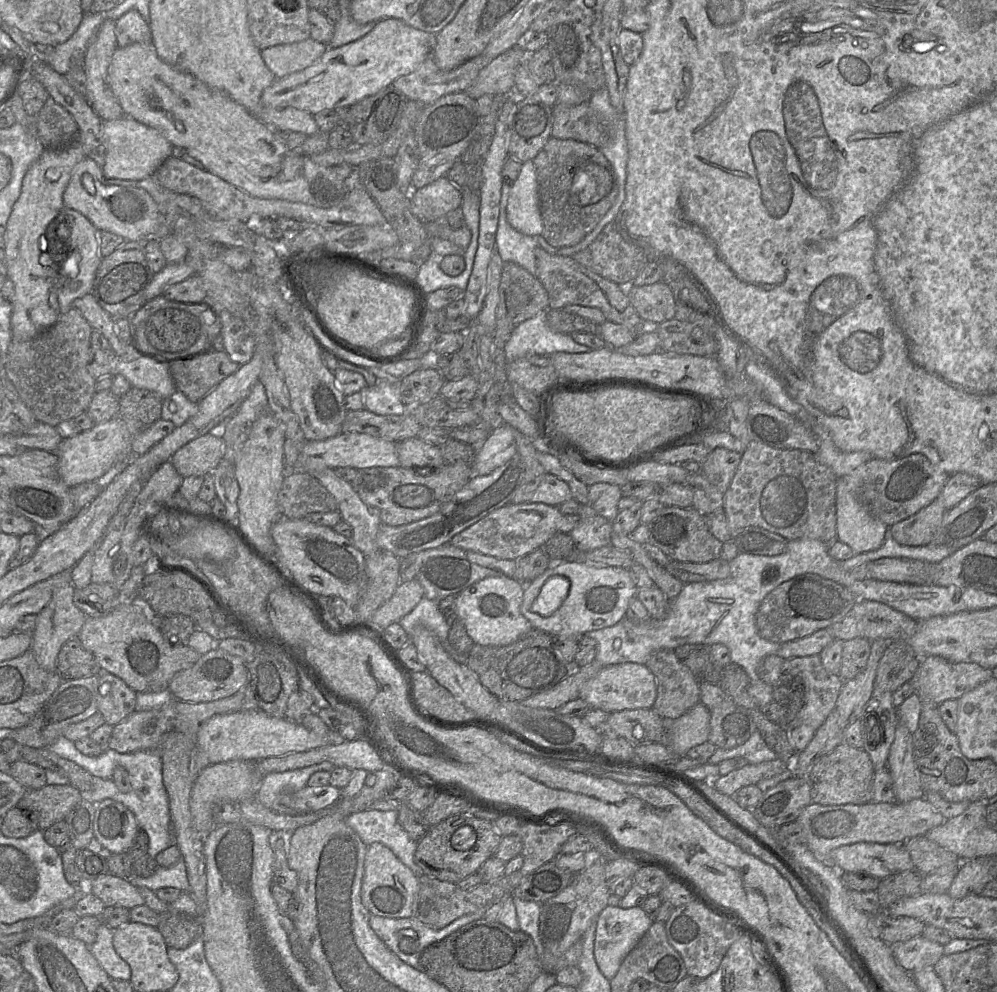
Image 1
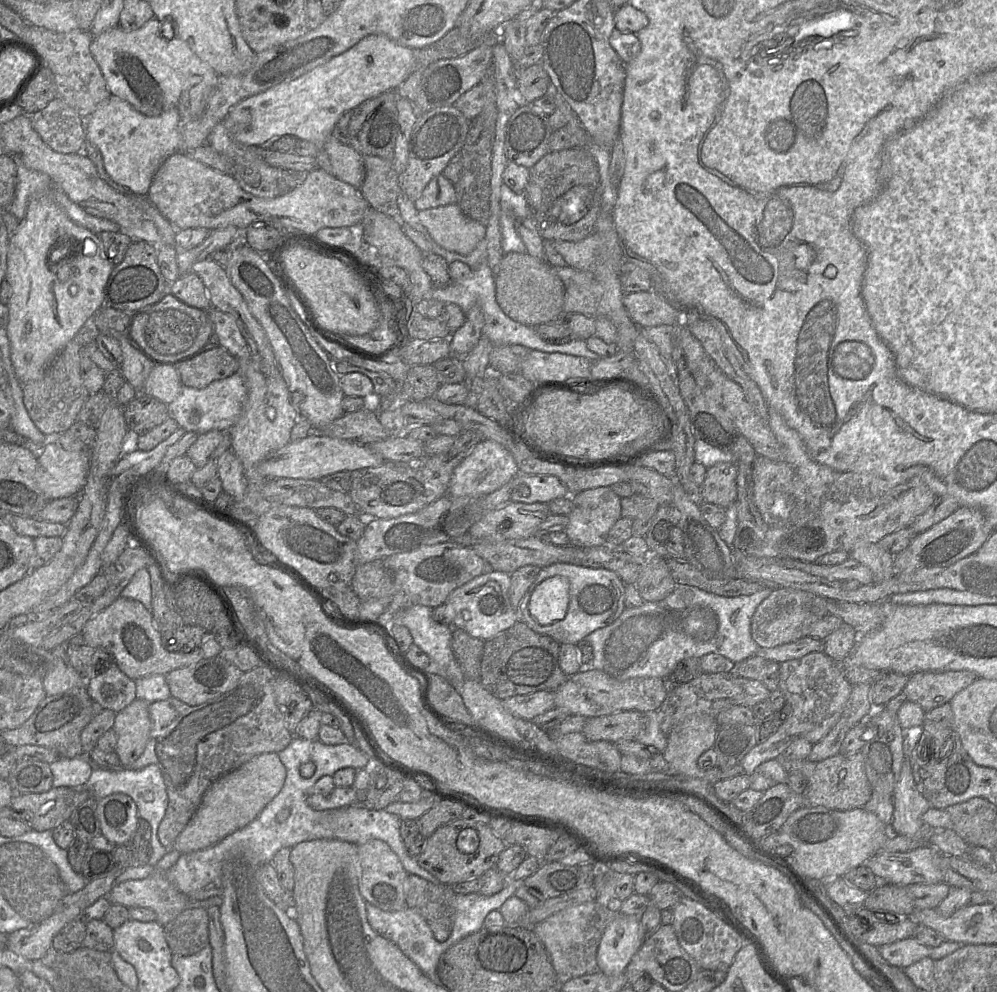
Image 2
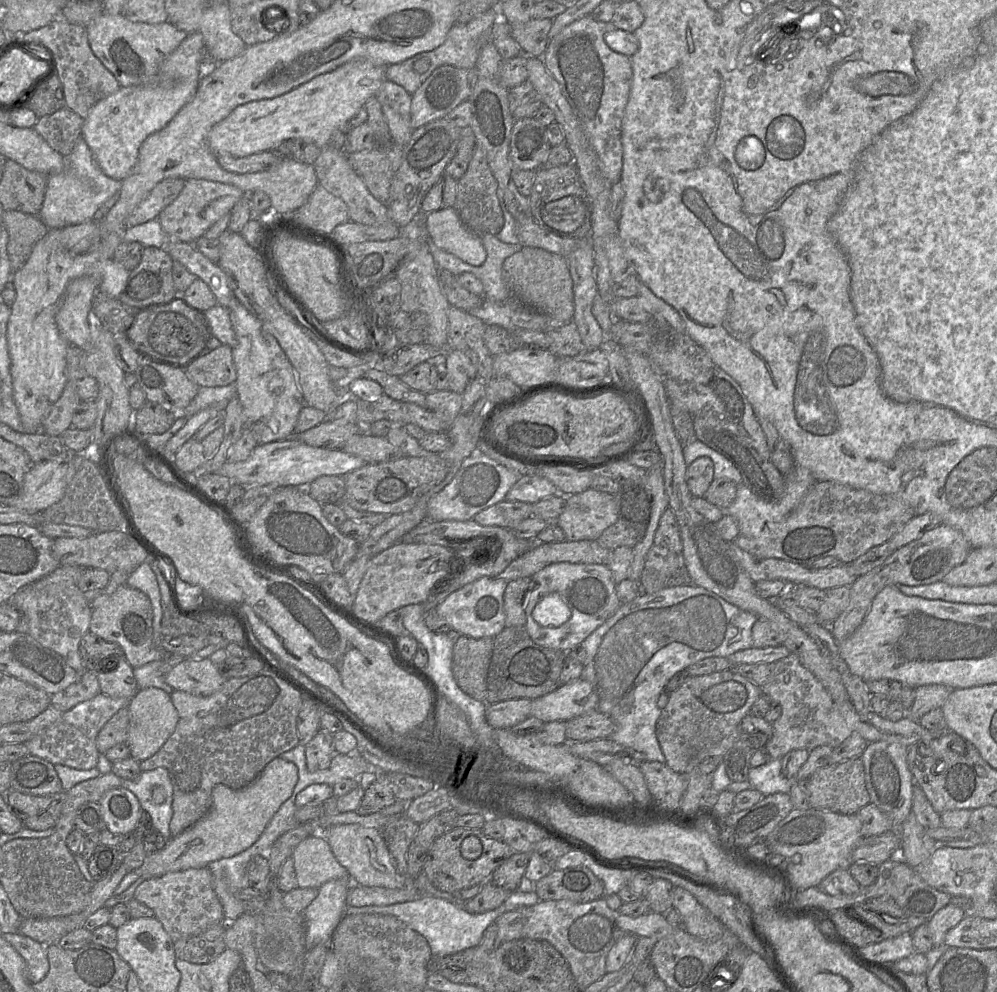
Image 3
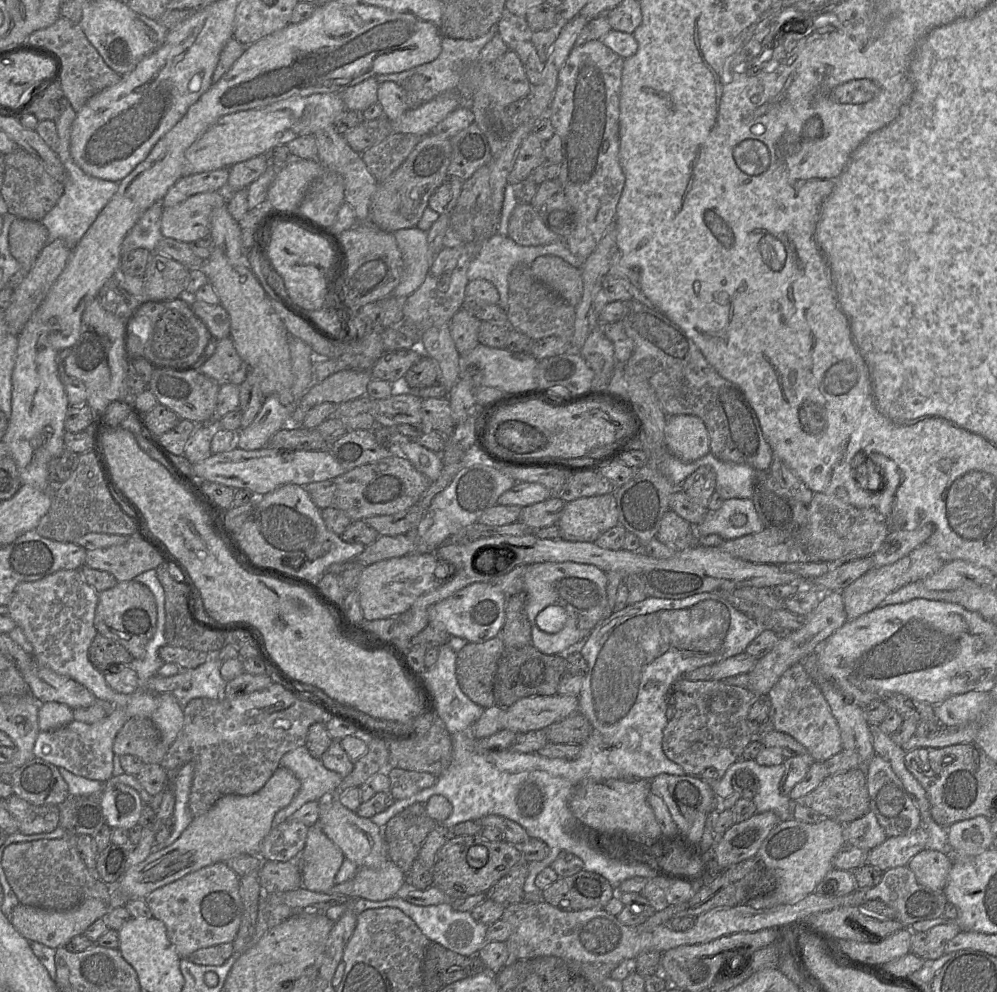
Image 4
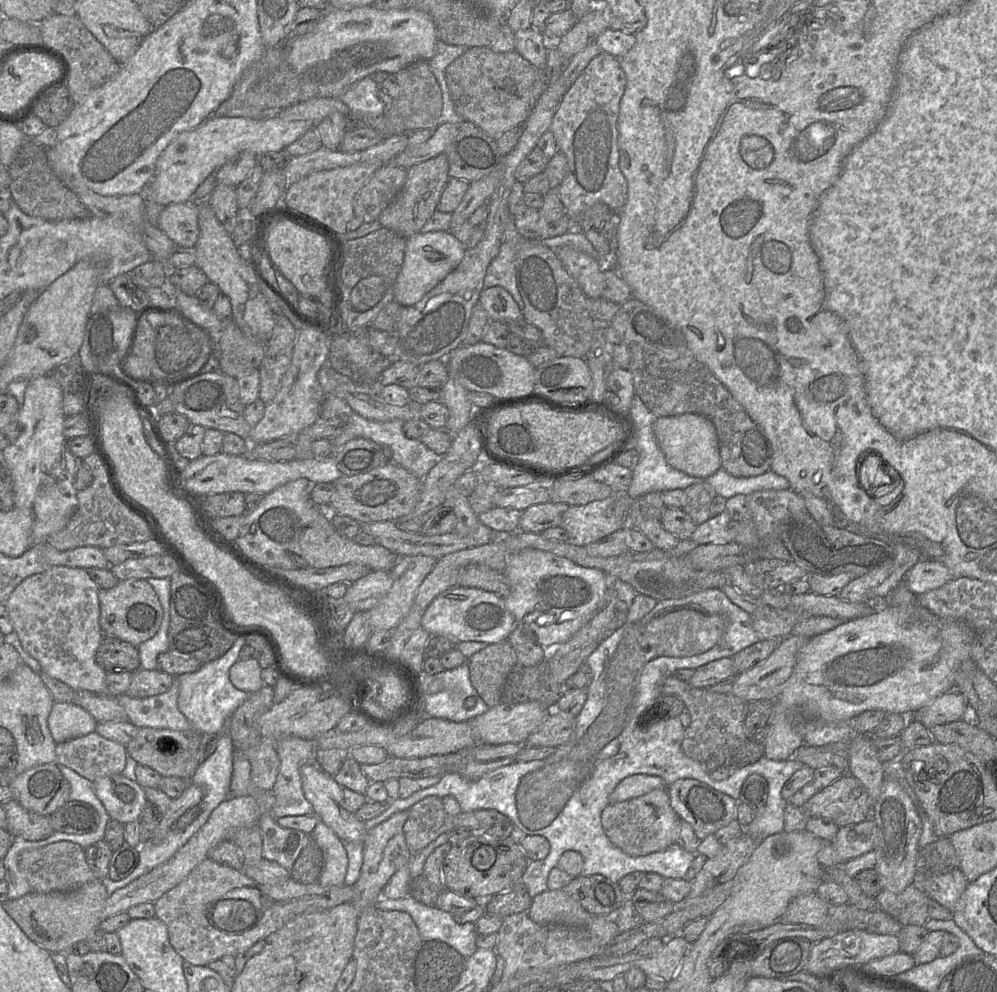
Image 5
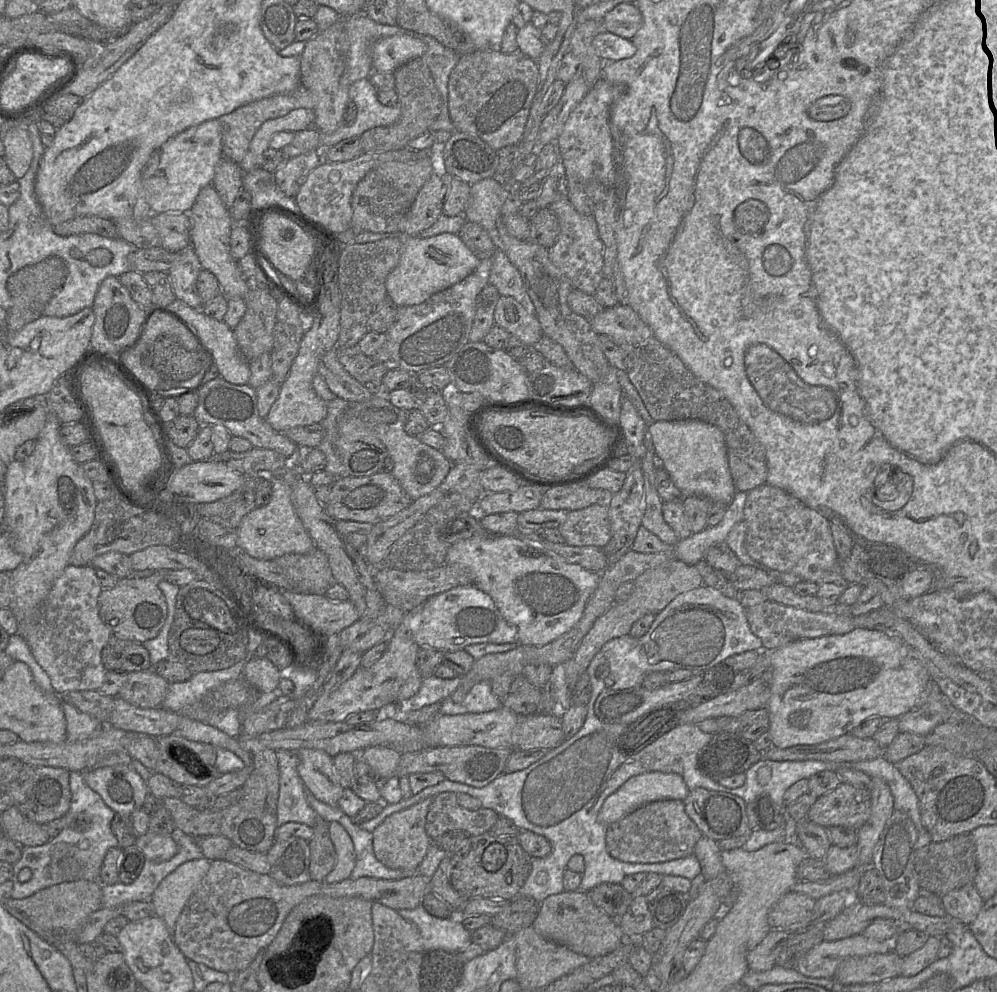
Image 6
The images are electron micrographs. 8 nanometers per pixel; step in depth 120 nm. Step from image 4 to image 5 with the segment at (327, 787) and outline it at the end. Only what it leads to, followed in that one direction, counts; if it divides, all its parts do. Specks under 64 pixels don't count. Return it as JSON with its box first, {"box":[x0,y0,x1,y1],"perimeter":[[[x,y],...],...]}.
{"box":[272,736,317,819],"perimeter":[[[286,736],[277,741],[276,751],[280,764],[272,787],[275,796],[272,815],[279,819],[312,814],[313,806],[305,798],[302,789],[300,767],[308,763],[317,764],[314,742],[297,736]]]}

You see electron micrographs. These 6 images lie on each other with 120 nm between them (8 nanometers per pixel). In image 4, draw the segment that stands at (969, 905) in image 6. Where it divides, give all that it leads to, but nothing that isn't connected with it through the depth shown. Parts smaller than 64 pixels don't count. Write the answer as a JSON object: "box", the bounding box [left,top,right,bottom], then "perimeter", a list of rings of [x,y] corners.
{"box":[908,849,952,892],"perimeter":[[[924,849],[909,861],[908,866],[920,884],[943,892],[952,861],[952,855]]]}

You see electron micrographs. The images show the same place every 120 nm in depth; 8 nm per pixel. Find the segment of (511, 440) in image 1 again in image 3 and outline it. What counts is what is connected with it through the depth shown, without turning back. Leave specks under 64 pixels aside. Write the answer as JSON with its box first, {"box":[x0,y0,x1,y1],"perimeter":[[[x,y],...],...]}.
{"box":[425,448,520,520],"perimeter":[[[477,448],[463,460],[452,481],[429,501],[425,520],[472,520],[477,513],[505,500],[506,494],[520,477],[517,472],[497,463]]]}

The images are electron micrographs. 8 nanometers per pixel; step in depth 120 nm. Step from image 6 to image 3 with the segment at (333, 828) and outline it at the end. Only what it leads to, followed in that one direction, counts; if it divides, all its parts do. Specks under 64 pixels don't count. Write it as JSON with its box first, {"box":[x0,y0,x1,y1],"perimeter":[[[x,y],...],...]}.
{"box":[292,834,348,889],"perimeter":[[[323,834],[301,841],[292,854],[298,888],[319,889],[326,882],[348,878],[348,871],[336,859]]]}

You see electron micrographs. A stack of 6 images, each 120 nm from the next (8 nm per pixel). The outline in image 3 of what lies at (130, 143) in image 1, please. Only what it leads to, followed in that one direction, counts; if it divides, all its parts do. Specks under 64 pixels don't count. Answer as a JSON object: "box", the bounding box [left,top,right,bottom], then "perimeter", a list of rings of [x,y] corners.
{"box":[81,33,207,181],"perimeter":[[[188,33],[180,45],[162,61],[155,82],[142,86],[120,86],[118,91],[101,99],[90,109],[83,121],[81,137],[104,174],[122,181],[132,172],[138,159],[139,149],[146,138],[165,128],[197,92],[200,80],[204,76],[204,60],[207,57],[202,34]]]}

